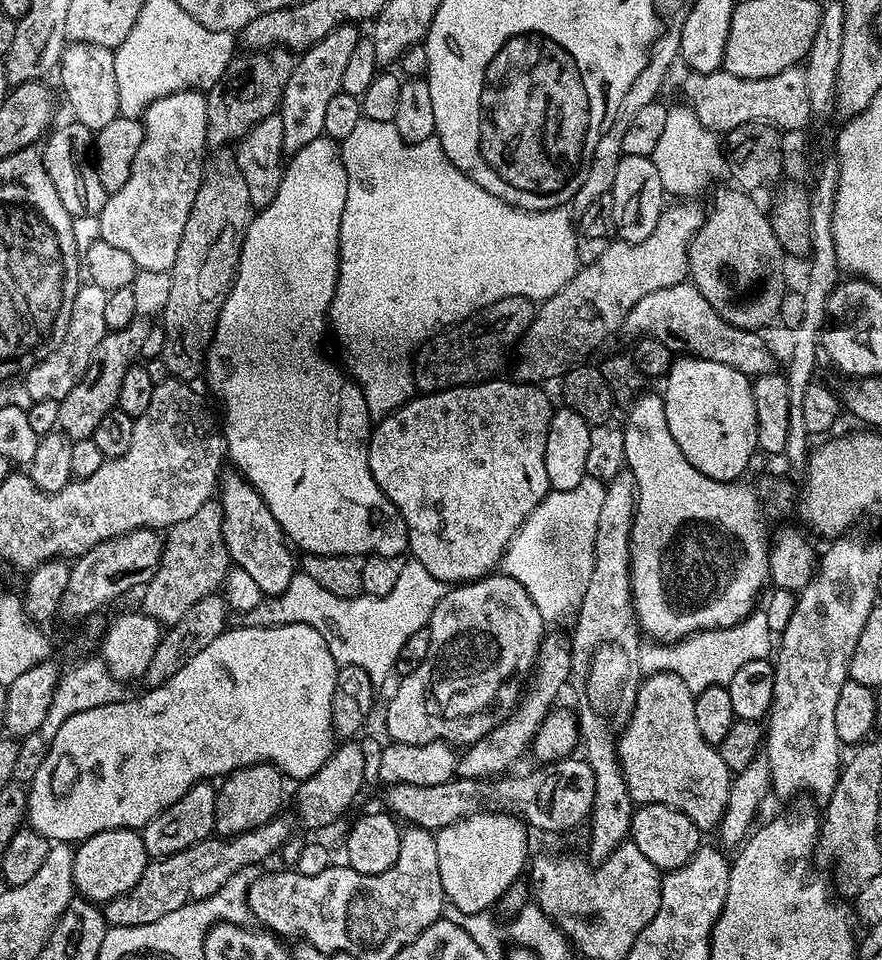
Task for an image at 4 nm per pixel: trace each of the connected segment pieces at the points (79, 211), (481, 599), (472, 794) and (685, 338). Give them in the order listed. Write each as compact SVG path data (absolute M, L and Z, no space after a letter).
M67 123L61 128L55 127L49 133L50 140L45 145L43 143L42 155L46 174L50 174L50 182L54 182L58 198L62 198L62 206L66 206L66 210L73 218L96 218L106 206L110 193L105 190L98 178L98 170L94 163L94 133L81 124Z
M489 574L480 580L449 587L428 621L430 654L426 654L426 662L422 662L414 674L399 681L388 704L388 713L384 716L387 739L412 745L447 741L452 746L467 746L483 738L517 703L522 692L520 683L523 680L525 683L535 669L540 643L546 635L544 628L546 622L526 590L503 574Z
M576 756L565 757L563 760L555 760L550 763L541 765L540 769L534 770L524 776L514 777L512 775L492 779L484 779L477 777L455 777L453 780L450 780L448 783L436 784L436 786L414 786L407 785L406 783L399 783L391 785L386 791L386 805L385 809L392 814L392 816L396 817L399 821L408 823L413 827L424 828L431 832L437 832L441 829L445 828L448 825L452 825L453 822L462 820L467 816L472 816L476 812L481 812L485 808L490 810L498 810L504 807L511 815L519 816L531 829L544 830L546 832L562 832L564 830L570 830L574 826L578 825L583 819L584 821L591 815L591 810L594 802L594 798L596 797L596 779L594 778L593 768L589 766L587 759L579 758L578 760Z
M691 282L666 286L666 290L654 290L654 294L646 294L626 314L623 331L629 332L632 338L653 336L658 338L673 354L697 356L700 360L722 362L744 376L755 378L765 376L773 371L772 352L763 340L759 331L751 328L739 328L728 320L724 320L702 298L702 294Z

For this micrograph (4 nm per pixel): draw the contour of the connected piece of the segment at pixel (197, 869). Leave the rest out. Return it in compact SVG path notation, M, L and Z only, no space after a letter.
M281 814L246 834L209 838L186 850L178 850L178 854L153 859L129 892L103 905L105 920L113 928L146 926L146 922L158 922L158 918L166 918L166 914L182 910L182 906L212 896L230 878L266 859L291 838L292 824L286 816Z

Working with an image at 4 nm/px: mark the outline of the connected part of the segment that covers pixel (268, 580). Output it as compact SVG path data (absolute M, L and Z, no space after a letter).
M228 471L220 473L218 499L222 506L222 534L229 561L235 567L246 570L246 574L254 578L258 590L262 590L265 597L275 598L282 595L286 586L290 586L292 579L297 576L298 560L292 557L290 541L282 526L278 526L278 518L270 514L270 506L266 506L262 494L258 494L252 483L244 479L239 471Z

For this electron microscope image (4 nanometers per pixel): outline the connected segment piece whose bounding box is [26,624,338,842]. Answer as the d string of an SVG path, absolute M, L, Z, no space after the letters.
M273 624L271 626L243 626L244 628L229 627L206 650L202 650L174 678L170 678L162 686L148 688L145 696L137 700L121 698L114 704L106 706L94 706L94 710L82 710L82 714L74 714L74 718L66 718L54 734L54 738L48 741L48 753L46 762L42 762L38 774L34 774L30 787L27 789L28 810L27 823L38 834L42 834L50 842L79 842L90 838L99 832L114 830L115 828L130 828L133 830L143 829L145 824L152 821L155 816L162 814L186 790L190 790L195 784L215 781L223 778L229 772L245 768L251 764L273 764L280 769L285 777L294 778L299 782L310 778L332 756L334 751L334 733L332 731L332 703L334 702L334 686L336 685L336 673L338 665L330 654L330 646L314 630L314 626L305 624Z

